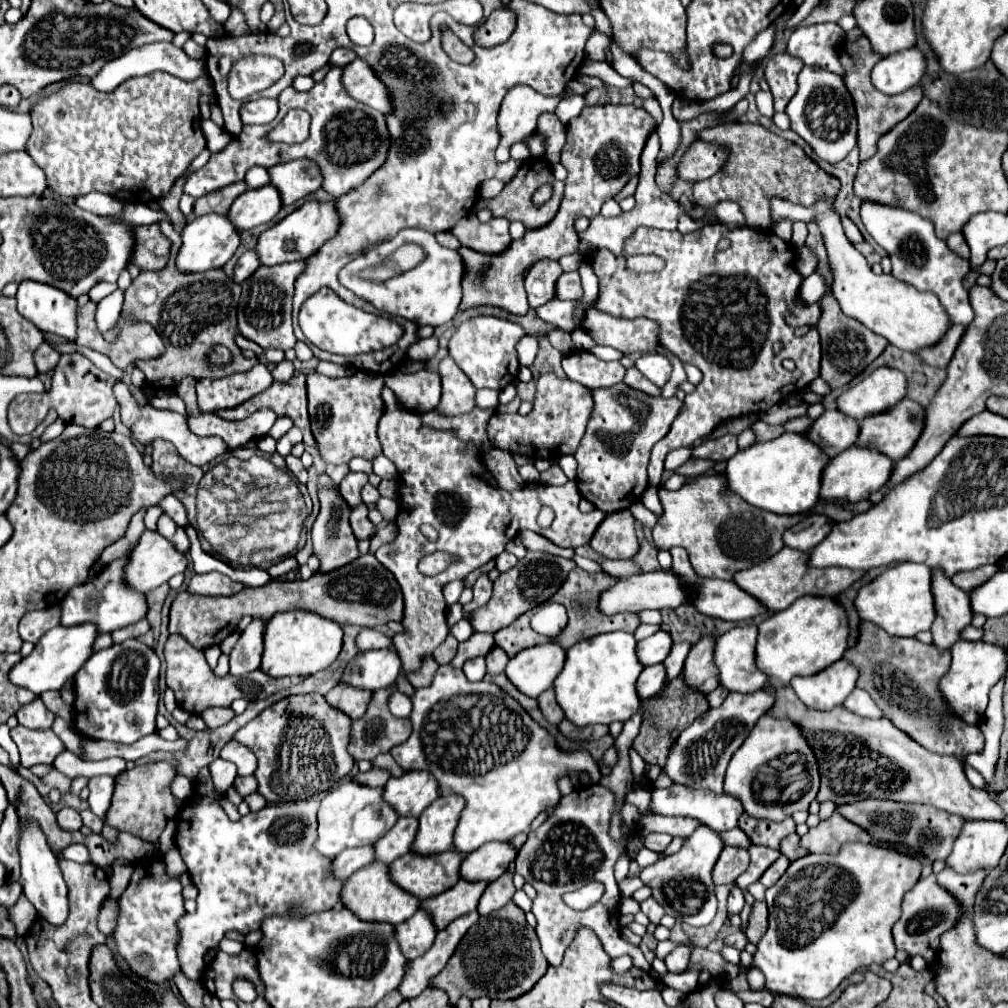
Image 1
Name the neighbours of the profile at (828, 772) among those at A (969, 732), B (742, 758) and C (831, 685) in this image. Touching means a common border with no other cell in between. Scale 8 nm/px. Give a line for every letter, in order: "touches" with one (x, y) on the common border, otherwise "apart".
A: touches (918, 742)
B: touches (807, 745)
C: touches (810, 707)

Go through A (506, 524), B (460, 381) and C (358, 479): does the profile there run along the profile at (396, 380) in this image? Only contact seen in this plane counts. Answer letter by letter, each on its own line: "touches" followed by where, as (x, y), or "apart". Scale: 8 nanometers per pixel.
A: touches (411, 412)
B: touches (441, 389)
C: apart

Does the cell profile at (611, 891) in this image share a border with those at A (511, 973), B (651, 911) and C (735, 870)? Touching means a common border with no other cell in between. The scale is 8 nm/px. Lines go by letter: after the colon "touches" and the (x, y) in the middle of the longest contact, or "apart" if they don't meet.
A: touches (540, 947)
B: apart
C: apart

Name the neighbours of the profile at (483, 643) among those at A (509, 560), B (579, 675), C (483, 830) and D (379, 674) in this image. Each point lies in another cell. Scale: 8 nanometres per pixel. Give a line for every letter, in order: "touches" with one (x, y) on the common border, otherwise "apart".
A: apart
B: apart
C: touches (454, 666)
D: apart

